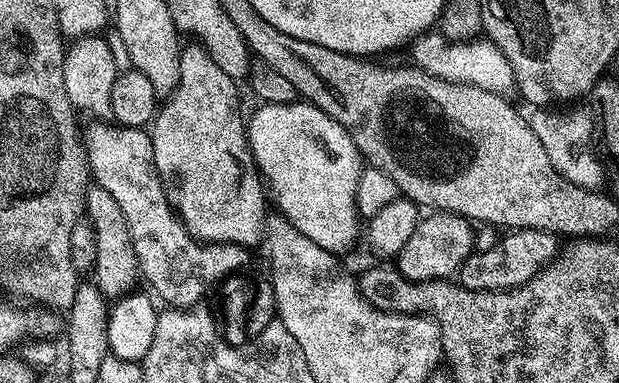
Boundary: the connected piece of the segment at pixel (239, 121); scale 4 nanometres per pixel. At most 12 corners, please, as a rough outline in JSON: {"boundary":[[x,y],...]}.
{"boundary":[[204,47],[150,124],[192,238],[255,249],[266,187],[238,83]]}

